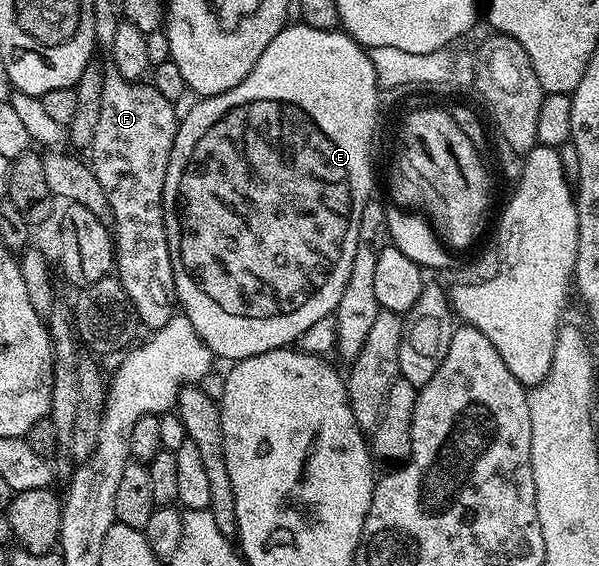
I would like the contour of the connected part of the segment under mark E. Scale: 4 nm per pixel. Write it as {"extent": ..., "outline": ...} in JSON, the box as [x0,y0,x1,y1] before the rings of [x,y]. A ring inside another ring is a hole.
{"extent":[162,22,380,362],"outline":[[[290,22],[287,23],[285,28],[280,30],[280,34],[276,34],[276,38],[272,38],[272,42],[268,42],[268,46],[260,54],[256,66],[252,66],[248,78],[244,78],[244,82],[240,82],[240,86],[232,86],[232,90],[224,90],[224,94],[201,97],[198,104],[189,111],[188,118],[179,120],[178,133],[174,139],[172,154],[168,158],[168,174],[164,174],[162,217],[164,218],[164,230],[168,238],[168,254],[172,258],[174,295],[177,303],[188,318],[188,322],[192,322],[196,334],[200,334],[202,340],[209,345],[210,351],[214,353],[215,357],[222,359],[223,356],[224,359],[230,360],[229,362],[237,362],[244,358],[259,356],[268,350],[276,350],[277,348],[293,345],[300,338],[300,334],[304,334],[304,330],[308,330],[308,326],[312,326],[320,318],[329,316],[335,311],[344,292],[345,284],[348,282],[349,271],[352,270],[353,255],[356,254],[357,235],[360,232],[360,218],[365,204],[372,200],[370,191],[374,188],[374,168],[370,165],[370,143],[374,140],[374,127],[378,124],[378,95],[380,95],[378,75],[372,66],[370,53],[367,49],[357,44],[352,37],[341,30],[316,30],[312,26],[301,22]]]}

